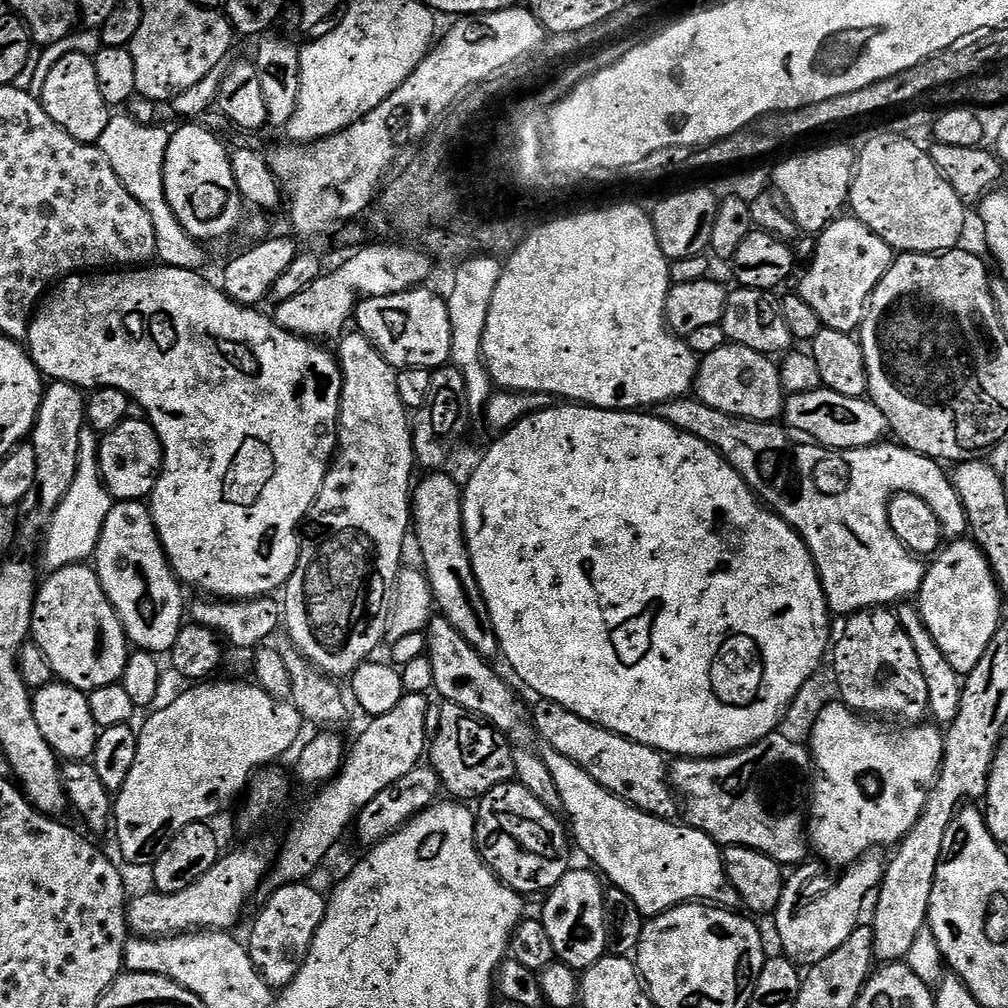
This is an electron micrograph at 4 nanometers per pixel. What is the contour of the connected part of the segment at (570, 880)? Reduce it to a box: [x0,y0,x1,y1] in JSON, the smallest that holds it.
[542,867,610,970]

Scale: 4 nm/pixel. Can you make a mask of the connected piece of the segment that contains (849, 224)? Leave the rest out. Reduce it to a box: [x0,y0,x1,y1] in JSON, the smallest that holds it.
[798,218,894,333]

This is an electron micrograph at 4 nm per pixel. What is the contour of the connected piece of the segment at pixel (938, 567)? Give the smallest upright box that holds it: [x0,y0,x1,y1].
[918,539,1002,673]

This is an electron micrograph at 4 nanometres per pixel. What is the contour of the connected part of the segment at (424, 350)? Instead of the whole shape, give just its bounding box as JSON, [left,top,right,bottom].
[354,286,452,370]

